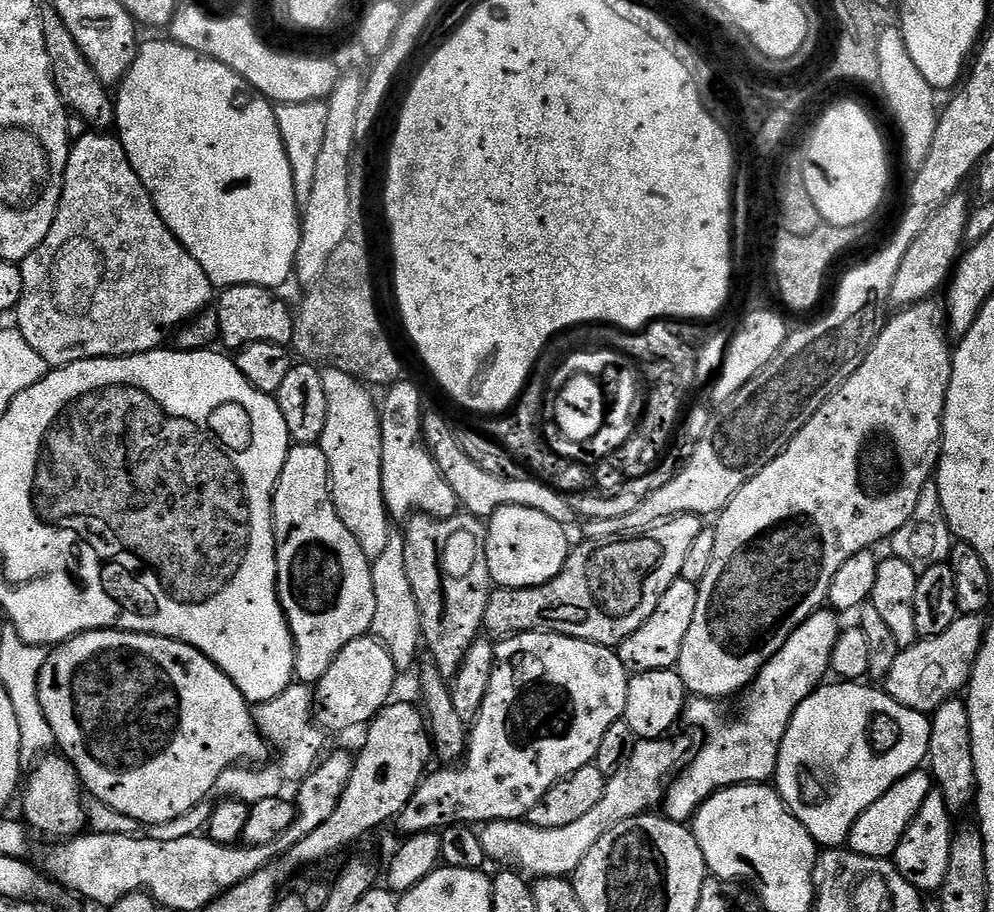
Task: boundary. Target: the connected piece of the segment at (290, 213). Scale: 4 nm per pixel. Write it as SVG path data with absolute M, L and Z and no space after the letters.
M165 38L165 40L148 40L145 44L143 41L137 47L136 57L130 70L115 89L114 103L116 105L114 128L130 158L130 166L134 166L138 178L142 178L142 186L146 186L162 222L166 222L166 226L174 234L174 238L178 238L178 242L182 242L184 249L200 263L202 270L206 270L213 286L225 289L232 288L236 284L253 284L280 290L288 279L290 281L293 279L296 251L300 245L302 212L296 203L294 174L290 170L290 158L286 158L286 146L282 146L282 138L278 134L276 110L272 101L253 89L229 66L215 61L212 57L206 57L194 50L187 49L186 46L177 44L171 38Z

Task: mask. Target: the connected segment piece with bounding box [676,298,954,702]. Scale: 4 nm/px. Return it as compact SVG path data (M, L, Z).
M929 298L920 304L912 304L908 308L899 309L896 317L889 319L881 327L872 349L866 354L862 366L850 374L846 383L836 391L829 400L822 405L798 430L798 434L774 458L762 471L754 474L746 486L738 490L738 494L732 496L731 502L726 505L723 512L719 513L718 522L714 527L714 558L710 558L710 570L706 570L706 578L698 586L698 606L694 610L694 622L690 622L690 630L686 633L686 639L682 642L682 654L678 658L676 668L680 673L685 689L693 697L706 700L723 701L723 696L732 696L735 692L743 693L756 679L756 675L786 646L786 638L806 622L816 612L825 607L830 590L830 582L834 574L838 574L842 562L846 558L854 558L854 554L875 549L875 544L887 541L914 514L914 506L918 506L918 498L922 490L933 479L936 465L940 462L940 441L944 439L944 403L948 397L948 387L952 377L953 349L948 348L949 333L946 331L946 308L943 303L935 304L935 299Z

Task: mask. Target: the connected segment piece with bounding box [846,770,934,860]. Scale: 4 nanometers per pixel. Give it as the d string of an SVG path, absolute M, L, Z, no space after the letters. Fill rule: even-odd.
M914 770L906 774L906 778L894 782L894 786L890 786L890 790L886 790L886 794L882 794L882 798L874 802L874 806L867 808L854 821L846 841L848 851L879 860L895 857L898 842L902 842L902 834L906 834L910 822L914 822L914 814L922 810L922 802L926 802L926 794L932 791L934 791L934 781L927 771Z

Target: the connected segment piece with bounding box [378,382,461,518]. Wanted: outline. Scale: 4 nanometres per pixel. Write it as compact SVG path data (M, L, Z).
M397 382L393 385L391 385L391 387L389 387L387 389L387 391L385 391L388 393L385 394L384 401L381 399L378 404L378 411L380 414L380 433L382 434L382 494L384 495L384 505L386 505L390 510L396 510L396 508L416 508L416 509L412 509L412 510L419 510L421 513L431 514L437 518L447 518L449 516L457 515L457 513L459 513L461 511L460 503L458 502L458 498L454 494L454 490L450 490L450 482L446 482L446 478L442 478L442 474L440 473L440 471L438 470L438 466L434 462L434 458L430 455L430 453L428 453L427 444L424 443L424 418L425 418L426 412L425 412L425 409L423 409L423 410L420 409L420 392L418 389L415 388L414 385L404 384L404 383L405 382Z

